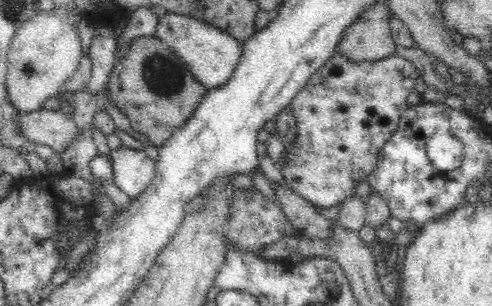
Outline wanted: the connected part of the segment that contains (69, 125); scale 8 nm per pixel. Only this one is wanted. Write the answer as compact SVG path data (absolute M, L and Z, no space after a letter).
M45 109L22 113L20 118L22 137L35 144L50 146L60 154L80 134L80 127L70 113L58 109Z

